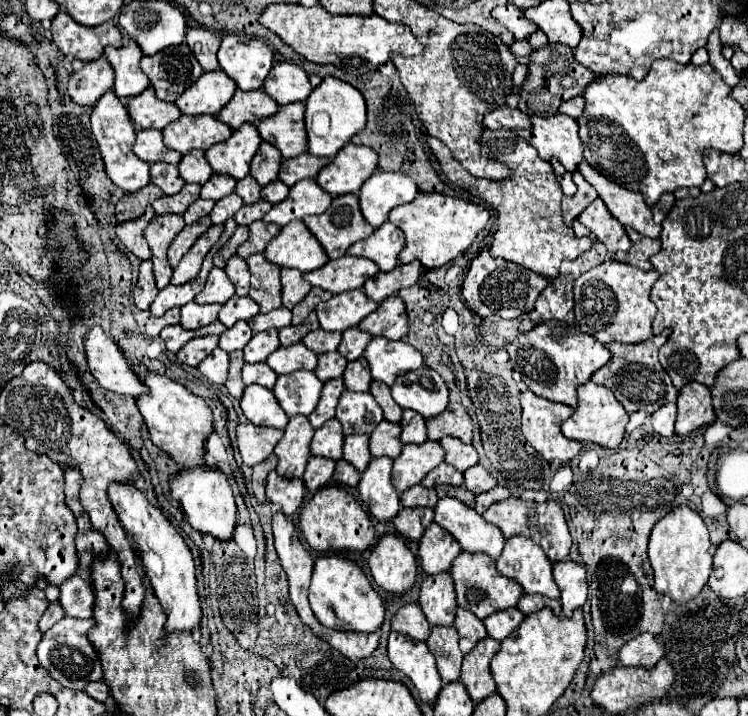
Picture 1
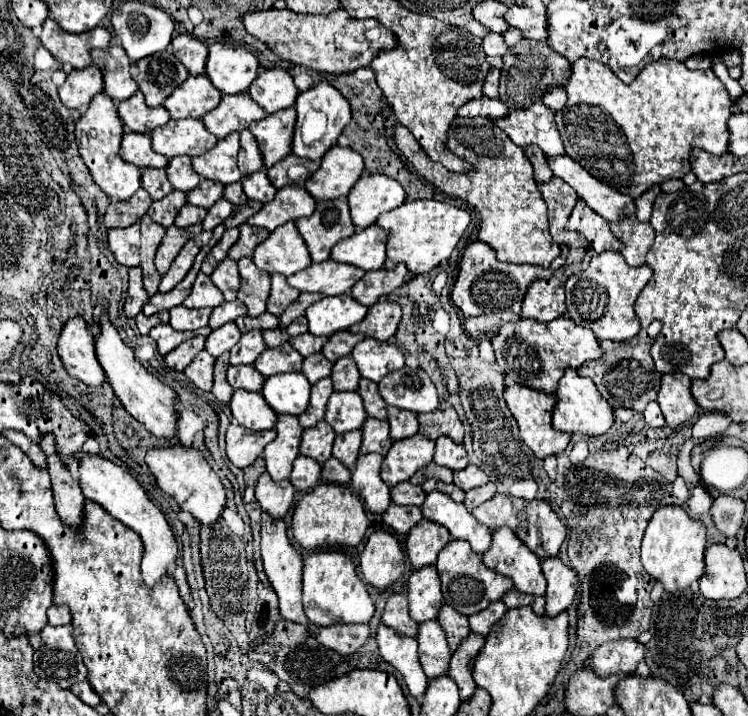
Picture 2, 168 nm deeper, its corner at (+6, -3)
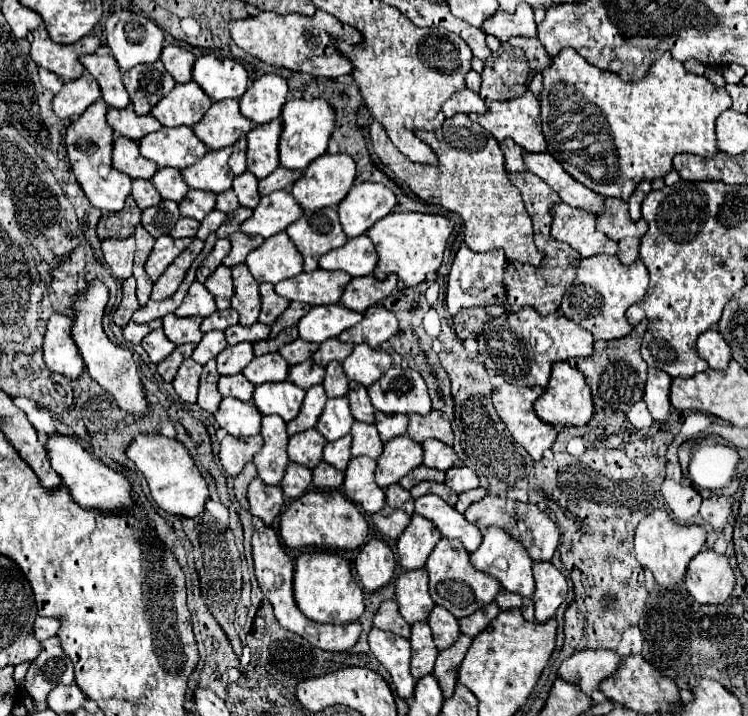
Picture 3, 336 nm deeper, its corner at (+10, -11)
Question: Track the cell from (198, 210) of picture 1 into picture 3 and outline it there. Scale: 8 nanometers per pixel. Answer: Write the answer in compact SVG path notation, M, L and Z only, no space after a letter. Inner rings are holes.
M181 217L179 221L177 221L177 225L171 229L171 237L173 239L181 239L181 237L195 237L197 235L197 229L199 229L199 221L195 221L195 219L187 219L187 217Z

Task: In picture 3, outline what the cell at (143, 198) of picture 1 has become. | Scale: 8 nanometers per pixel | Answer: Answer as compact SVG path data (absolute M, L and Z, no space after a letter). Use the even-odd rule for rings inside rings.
M129 197L121 211L101 215L99 225L97 225L97 235L101 241L109 239L109 237L117 237L117 239L131 237L135 227L139 225L139 221L141 221L141 209Z

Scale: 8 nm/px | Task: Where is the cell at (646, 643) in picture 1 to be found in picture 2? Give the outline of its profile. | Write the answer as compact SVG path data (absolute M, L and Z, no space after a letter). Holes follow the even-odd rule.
M617 639L603 643L589 657L587 667L601 677L615 673L633 673L637 665L645 659L645 645L637 639Z

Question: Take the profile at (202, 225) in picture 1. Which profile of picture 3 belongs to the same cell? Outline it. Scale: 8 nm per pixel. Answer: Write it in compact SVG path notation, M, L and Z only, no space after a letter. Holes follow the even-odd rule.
M161 235L155 241L155 247L145 263L145 271L151 277L151 281L157 281L163 275L163 271L173 263L173 259L183 249L187 249L189 243L191 243L191 239L171 239L169 235Z

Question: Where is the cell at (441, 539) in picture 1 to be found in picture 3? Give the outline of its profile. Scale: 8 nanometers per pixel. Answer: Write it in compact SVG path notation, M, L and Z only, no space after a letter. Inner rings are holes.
M413 513L409 527L397 539L397 555L401 567L407 571L425 567L425 561L439 539L441 533L429 519Z

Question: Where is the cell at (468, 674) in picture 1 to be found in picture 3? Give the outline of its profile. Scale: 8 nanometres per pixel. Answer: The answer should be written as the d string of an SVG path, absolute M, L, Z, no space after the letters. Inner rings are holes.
M459 635L457 641L451 647L447 647L445 651L439 651L433 675L437 677L439 687L441 687L445 699L449 695L453 695L453 687L457 683L457 667L461 665L461 661L463 661L463 657L465 657L471 641L473 639L467 637L467 635Z

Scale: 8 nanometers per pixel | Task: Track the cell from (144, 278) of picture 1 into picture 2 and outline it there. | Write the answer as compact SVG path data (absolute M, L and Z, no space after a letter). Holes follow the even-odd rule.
M131 267L129 269L129 291L127 291L127 299L125 299L125 315L135 317L147 301L149 301L149 295L143 287L141 267Z

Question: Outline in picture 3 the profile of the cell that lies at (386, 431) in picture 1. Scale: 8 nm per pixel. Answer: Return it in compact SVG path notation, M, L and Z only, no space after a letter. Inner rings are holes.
M355 421L351 427L351 435L353 435L353 445L351 445L351 455L367 455L377 459L383 451L383 443L379 439L379 433L375 429L375 425L371 423L361 423Z

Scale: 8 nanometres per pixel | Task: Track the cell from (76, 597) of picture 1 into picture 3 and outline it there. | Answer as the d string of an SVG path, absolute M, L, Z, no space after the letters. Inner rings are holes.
M37 617L35 623L33 623L33 637L37 641L45 641L45 639L57 635L57 629L59 629L57 619L53 619L53 617Z

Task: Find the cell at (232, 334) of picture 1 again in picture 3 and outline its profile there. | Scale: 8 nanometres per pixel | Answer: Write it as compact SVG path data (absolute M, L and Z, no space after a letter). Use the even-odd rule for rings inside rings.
M209 331L203 335L201 343L195 347L193 351L193 359L199 363L199 365L205 365L209 359L215 359L223 349L227 347L225 343L225 335L221 331Z

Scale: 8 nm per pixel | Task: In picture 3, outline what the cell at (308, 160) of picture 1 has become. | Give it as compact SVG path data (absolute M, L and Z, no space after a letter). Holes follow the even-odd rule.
M277 167L271 175L259 181L259 195L269 195L277 189L291 189L291 183L295 183L297 177L301 177L301 171Z

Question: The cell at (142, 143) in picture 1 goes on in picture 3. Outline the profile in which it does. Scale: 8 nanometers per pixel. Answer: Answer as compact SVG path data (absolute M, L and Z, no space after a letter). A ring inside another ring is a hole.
M117 137L113 143L113 167L131 179L151 179L157 171L153 161L141 157L137 141L127 137Z

